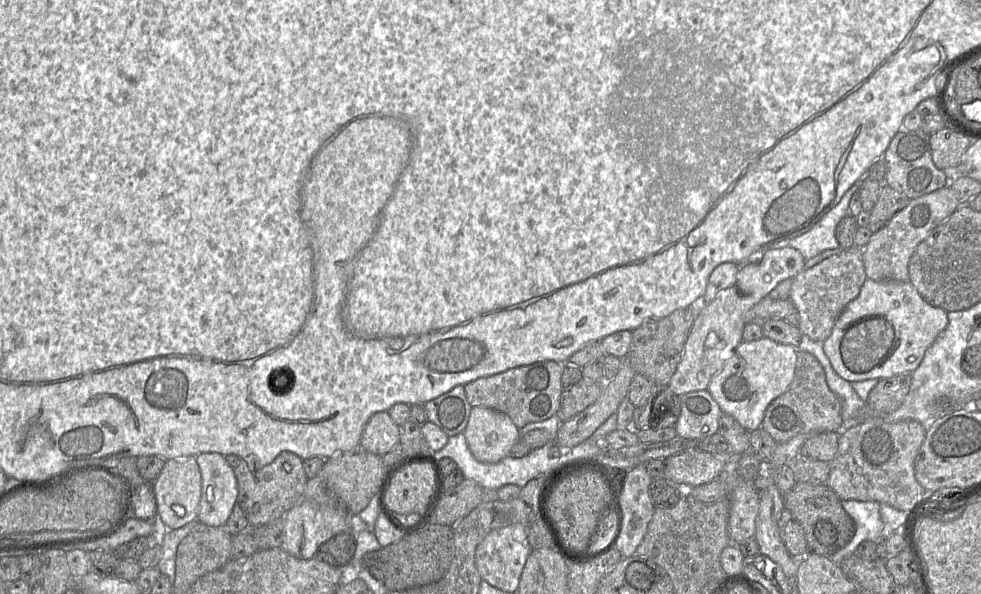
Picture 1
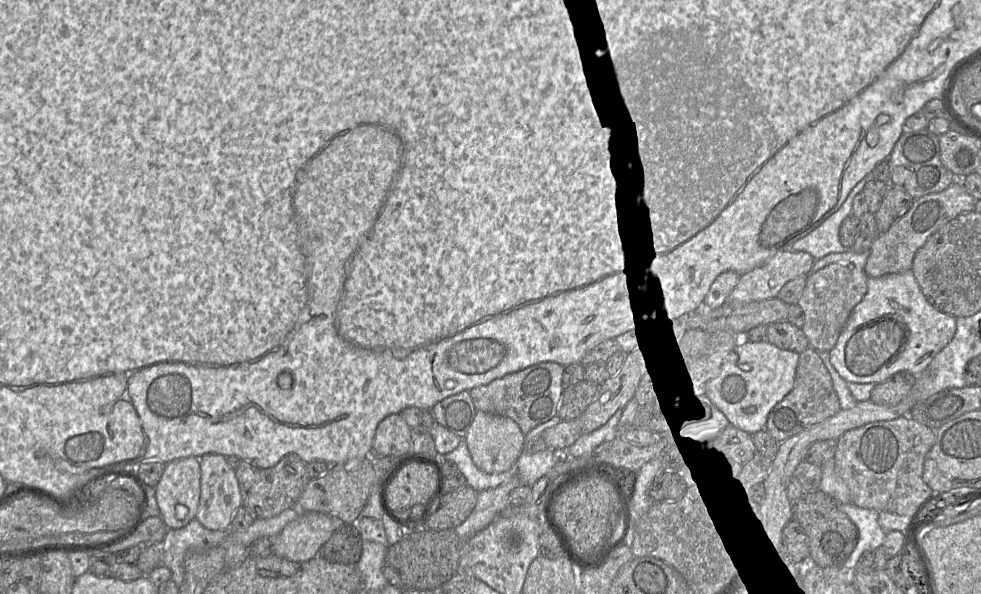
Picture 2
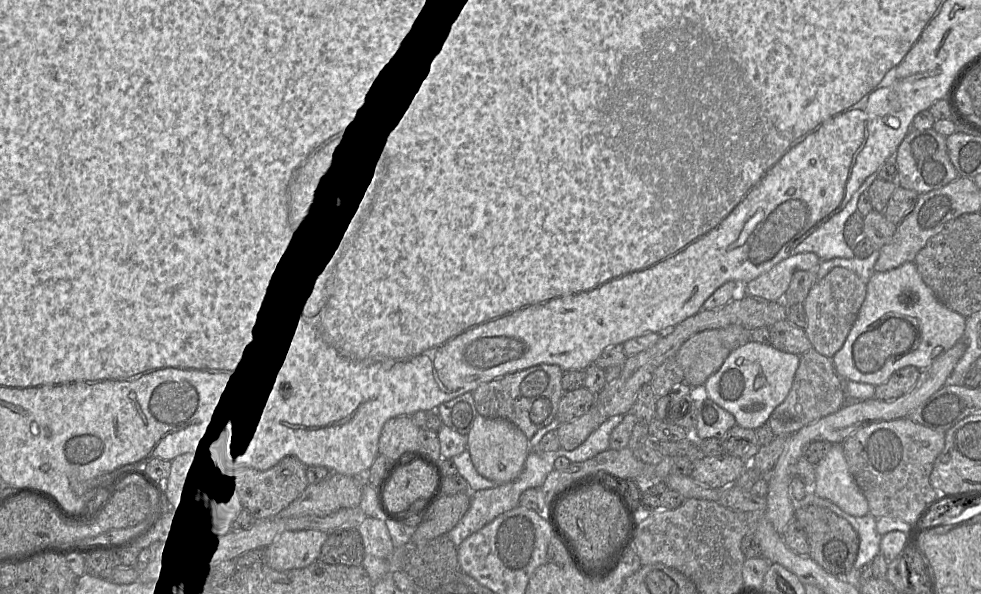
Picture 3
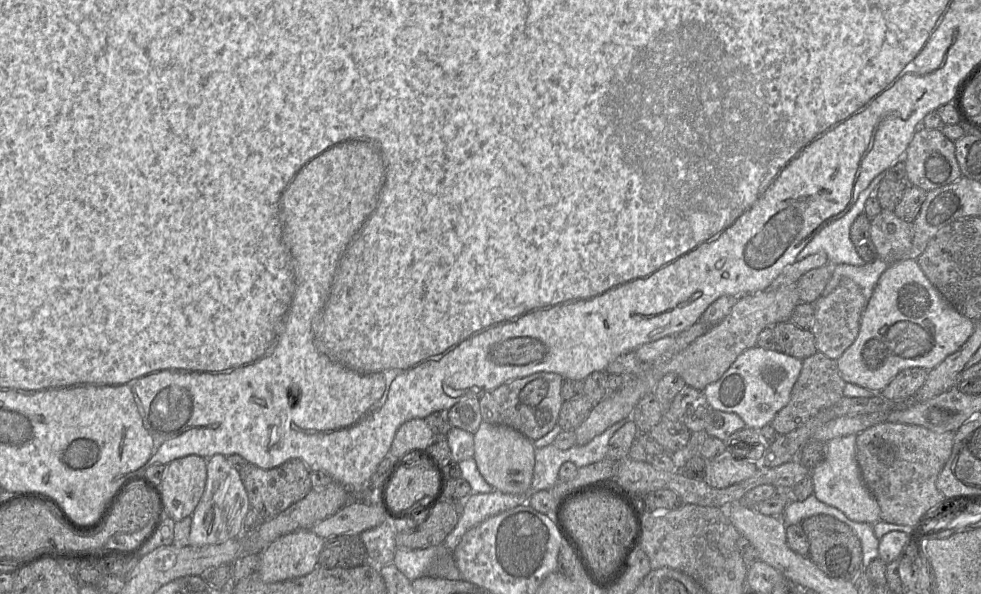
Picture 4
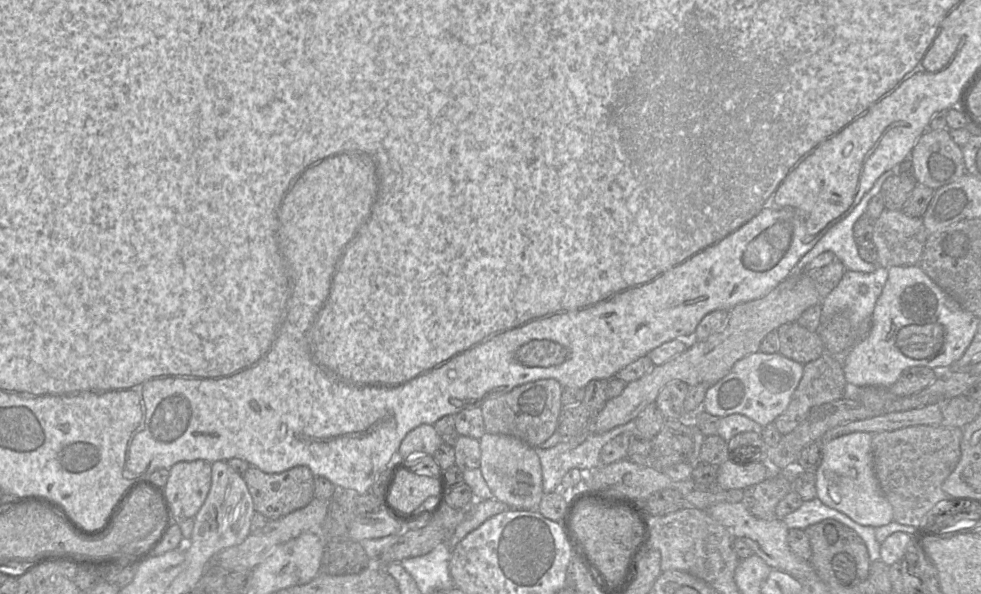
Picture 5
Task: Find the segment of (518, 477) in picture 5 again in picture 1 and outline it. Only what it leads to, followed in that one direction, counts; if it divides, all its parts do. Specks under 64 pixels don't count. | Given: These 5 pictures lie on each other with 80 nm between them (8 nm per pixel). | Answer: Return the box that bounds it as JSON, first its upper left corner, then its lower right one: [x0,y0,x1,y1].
[464,407,521,463]

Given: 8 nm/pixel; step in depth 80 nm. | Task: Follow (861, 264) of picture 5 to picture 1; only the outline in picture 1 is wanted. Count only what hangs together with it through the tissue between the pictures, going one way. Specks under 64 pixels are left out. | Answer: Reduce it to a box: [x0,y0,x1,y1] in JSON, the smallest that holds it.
[774,172,869,260]

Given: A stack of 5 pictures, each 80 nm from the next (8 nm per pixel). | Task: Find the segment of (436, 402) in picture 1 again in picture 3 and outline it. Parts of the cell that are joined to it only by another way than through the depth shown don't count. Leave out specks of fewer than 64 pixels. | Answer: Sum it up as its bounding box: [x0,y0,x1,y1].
[436,392,478,436]

